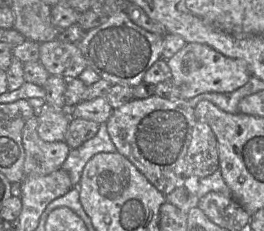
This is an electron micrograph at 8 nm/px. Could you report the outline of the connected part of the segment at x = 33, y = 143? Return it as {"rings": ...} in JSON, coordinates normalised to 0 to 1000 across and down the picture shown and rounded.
{"rings":[[[140,494],[95,532],[83,610],[95,762],[178,758],[235,727],[269,649],[246,610],[178,615],[148,593]]]}

